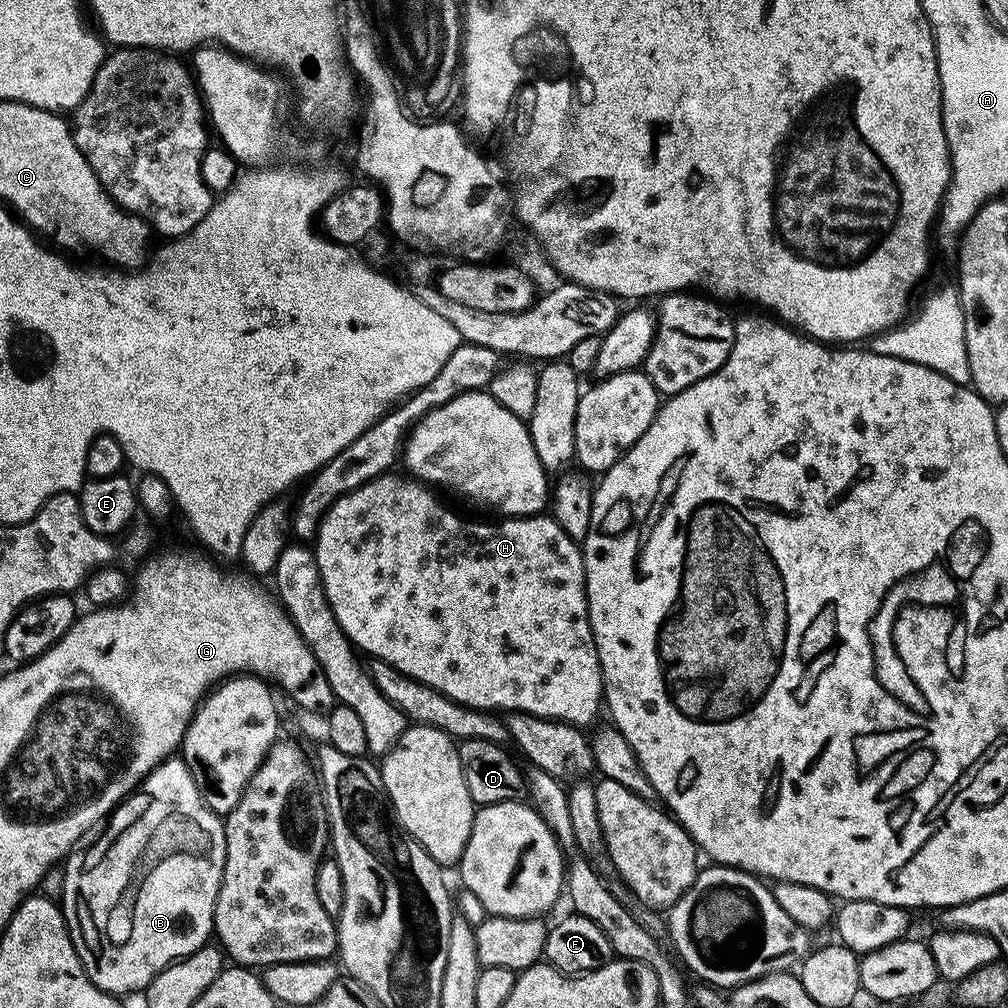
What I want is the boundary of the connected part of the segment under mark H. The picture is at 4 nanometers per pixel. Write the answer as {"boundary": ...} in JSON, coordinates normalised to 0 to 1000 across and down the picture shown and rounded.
{"boundary":[[[382,470],[375,472],[370,476],[365,476],[359,482],[355,482],[355,486],[344,488],[341,492],[336,492],[327,502],[327,506],[319,514],[317,525],[313,527],[312,533],[312,547],[313,550],[313,561],[317,566],[317,576],[321,582],[321,594],[327,597],[327,605],[331,605],[331,613],[335,617],[335,621],[349,636],[350,640],[358,648],[366,647],[366,652],[383,657],[387,661],[391,661],[391,665],[395,665],[399,669],[403,669],[407,673],[411,673],[415,677],[419,677],[428,683],[434,683],[442,692],[446,692],[450,696],[454,696],[459,702],[472,702],[475,706],[483,706],[485,708],[503,708],[506,706],[520,706],[523,710],[533,710],[539,714],[556,714],[560,718],[567,718],[568,721],[579,724],[582,718],[587,718],[594,712],[595,706],[597,710],[597,695],[599,694],[599,676],[596,669],[596,657],[593,653],[592,641],[588,633],[588,625],[583,620],[583,594],[579,588],[579,550],[576,541],[572,537],[566,536],[562,530],[562,526],[558,526],[558,522],[554,522],[554,518],[548,515],[547,511],[537,510],[535,512],[509,512],[507,514],[497,515],[497,520],[464,520],[464,516],[460,512],[455,512],[452,508],[447,508],[435,493],[432,492],[430,485],[426,481],[410,474],[408,471],[389,472],[390,470]]]}

